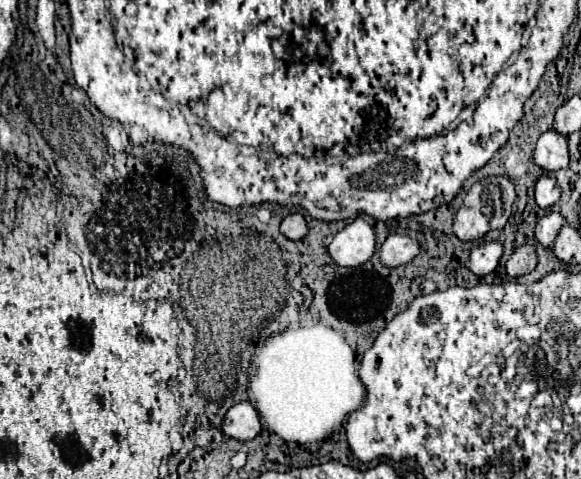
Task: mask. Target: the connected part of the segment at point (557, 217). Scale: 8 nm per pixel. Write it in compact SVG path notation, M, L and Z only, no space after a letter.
M550 211L546 213L538 225L536 225L536 239L540 245L544 247L550 247L556 239L556 235L560 233L560 227L564 225L564 217L558 213L558 211Z

